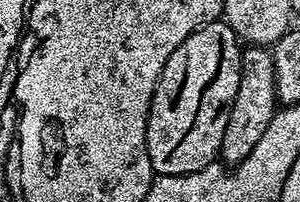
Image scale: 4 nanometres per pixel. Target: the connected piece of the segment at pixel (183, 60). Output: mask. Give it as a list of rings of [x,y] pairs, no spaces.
[[[219,20],[217,22],[210,22],[207,26],[201,26],[199,30],[192,32],[192,36],[188,36],[188,40],[184,40],[184,44],[180,44],[180,48],[176,48],[176,52],[172,52],[172,56],[168,56],[168,64],[164,64],[164,68],[160,72],[158,83],[154,89],[152,104],[150,105],[150,115],[148,116],[148,124],[146,125],[146,147],[148,148],[148,156],[150,157],[150,163],[152,164],[155,175],[200,172],[206,166],[211,165],[221,155],[224,128],[228,124],[230,109],[236,100],[236,92],[240,88],[242,52],[243,47],[240,45],[238,35],[232,32],[232,28],[224,20]]]

